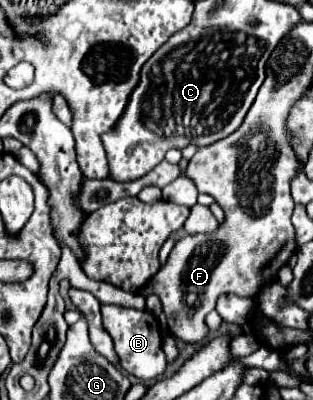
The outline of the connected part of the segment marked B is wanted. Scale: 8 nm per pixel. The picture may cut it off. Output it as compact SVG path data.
M101 304L101 314L103 314L103 326L113 338L115 352L119 356L121 368L141 380L151 380L157 378L165 372L167 360L161 350L161 330L157 318L147 312L147 310L133 310L133 308L123 308L115 304Z

